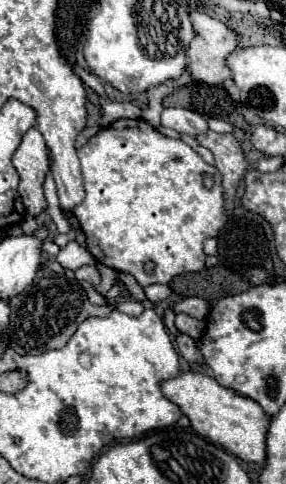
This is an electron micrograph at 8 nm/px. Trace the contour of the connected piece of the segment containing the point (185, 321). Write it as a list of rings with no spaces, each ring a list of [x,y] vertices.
[[[177,314],[175,326],[180,332],[197,340],[205,334],[205,320],[197,320],[187,314]]]

